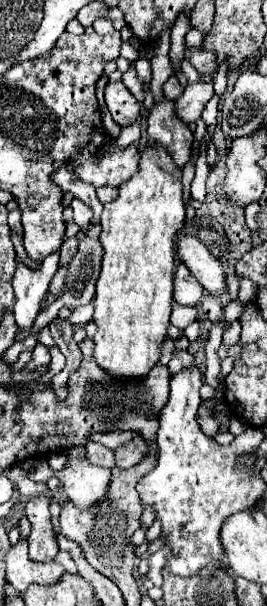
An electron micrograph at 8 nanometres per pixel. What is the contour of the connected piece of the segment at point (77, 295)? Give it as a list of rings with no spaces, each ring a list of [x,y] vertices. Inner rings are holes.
[[[83,238],[79,242],[79,252],[71,258],[71,268],[67,270],[67,292],[55,300],[55,304],[47,310],[43,310],[37,320],[37,332],[51,324],[57,318],[59,308],[67,306],[75,310],[77,306],[85,306],[91,302],[95,296],[95,282],[99,278],[99,268],[101,268],[101,258],[103,258],[103,246],[99,244],[97,238]]]

